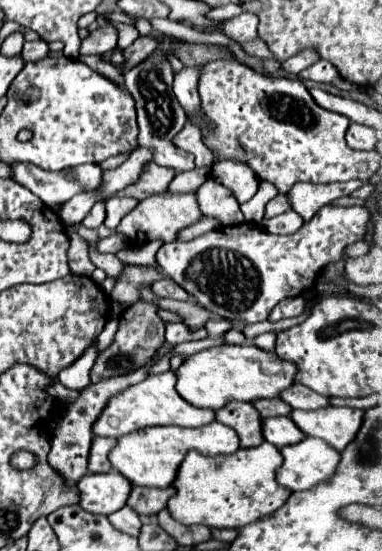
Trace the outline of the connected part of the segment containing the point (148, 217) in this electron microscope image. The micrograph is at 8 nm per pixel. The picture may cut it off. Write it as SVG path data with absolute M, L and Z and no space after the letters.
M163 191L159 195L151 195L143 201L139 201L139 205L121 219L121 223L117 225L117 233L127 235L129 241L137 239L139 243L147 243L147 241L155 241L155 239L169 243L169 241L177 239L181 229L199 223L201 217L203 217L203 213L199 211L199 203L195 203L195 191L179 193L179 195L175 195L171 191Z

